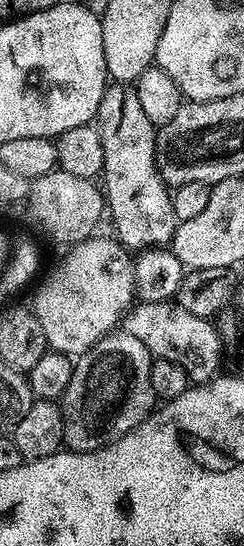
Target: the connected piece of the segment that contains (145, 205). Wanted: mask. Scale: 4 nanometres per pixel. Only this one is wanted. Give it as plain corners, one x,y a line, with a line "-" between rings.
121,84
108,85
99,107
97,127
105,150
102,179
109,180
105,208
109,220
111,216
115,223
114,239
132,254
168,247
180,221
173,210
172,189
159,172
155,160
157,126
149,122
134,89

